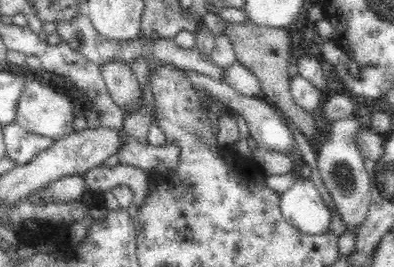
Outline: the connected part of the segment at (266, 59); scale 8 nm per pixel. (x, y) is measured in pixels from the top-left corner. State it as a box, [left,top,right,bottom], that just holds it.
[223,21,321,155]

